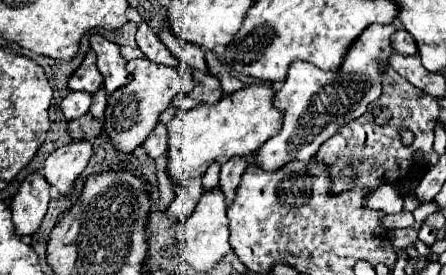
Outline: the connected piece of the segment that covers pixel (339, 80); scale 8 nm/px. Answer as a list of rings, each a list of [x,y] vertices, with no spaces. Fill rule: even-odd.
[[[395,23],[367,27],[347,51],[345,61],[337,71],[321,71],[311,63],[295,61],[289,67],[289,75],[283,83],[283,89],[273,99],[275,107],[283,113],[281,129],[255,153],[253,163],[263,171],[277,171],[291,161],[307,163],[313,159],[325,139],[333,137],[341,125],[359,119],[367,111],[369,103],[377,101],[381,95],[379,61],[387,65],[387,59],[393,53],[389,37],[395,31]]]

